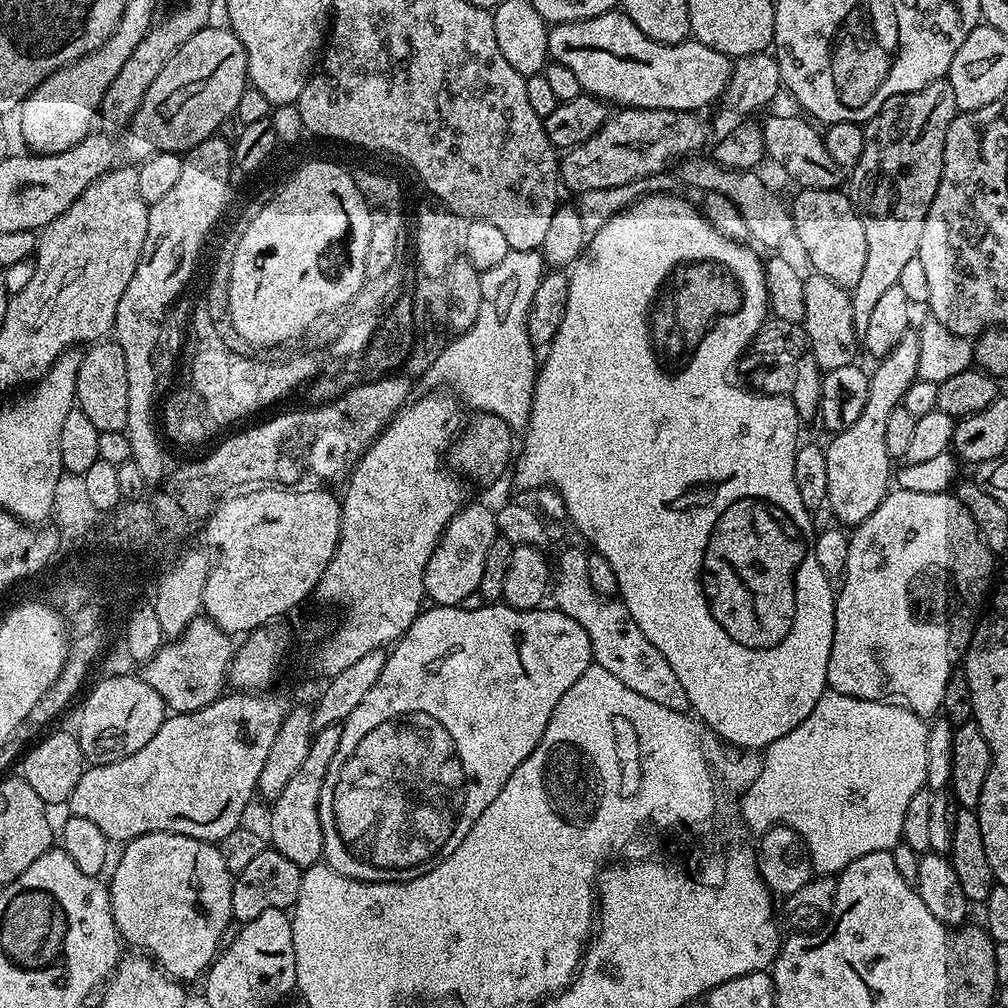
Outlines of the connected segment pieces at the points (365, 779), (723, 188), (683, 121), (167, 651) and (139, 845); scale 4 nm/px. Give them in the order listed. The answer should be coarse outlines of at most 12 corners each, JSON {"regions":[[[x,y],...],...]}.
{"regions":[[[555,606],[425,607],[343,722],[323,863],[462,846],[594,663]],[[696,154],[682,183],[726,194],[761,249],[793,235],[792,213],[759,171]],[[620,108],[563,153],[573,194],[659,176],[699,153],[695,112]],[[195,616],[138,675],[173,713],[202,710],[229,683],[229,633]],[[127,841],[107,881],[125,945],[199,981],[233,923],[215,843]]]}

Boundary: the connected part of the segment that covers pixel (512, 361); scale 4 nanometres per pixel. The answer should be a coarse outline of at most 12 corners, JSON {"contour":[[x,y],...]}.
{"contour":[[510,250],[482,306],[419,377],[527,428],[538,371],[528,311],[545,271]]}

